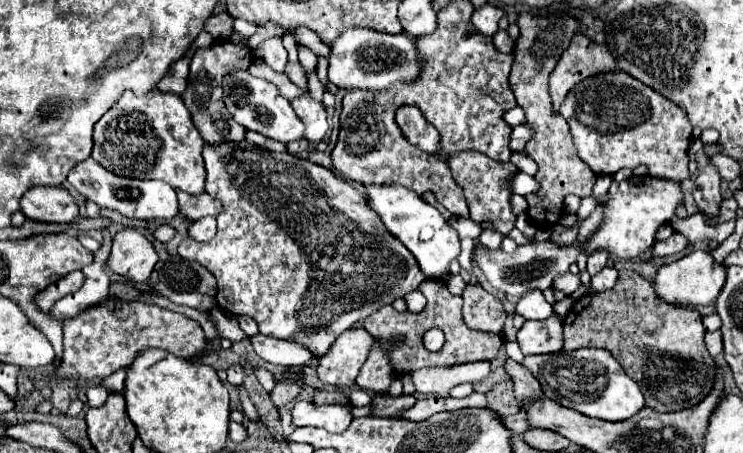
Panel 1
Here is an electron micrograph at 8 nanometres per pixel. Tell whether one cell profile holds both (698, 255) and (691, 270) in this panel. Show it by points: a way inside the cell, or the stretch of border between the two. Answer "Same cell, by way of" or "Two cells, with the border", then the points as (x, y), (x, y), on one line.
Same cell, by way of (694, 263)

